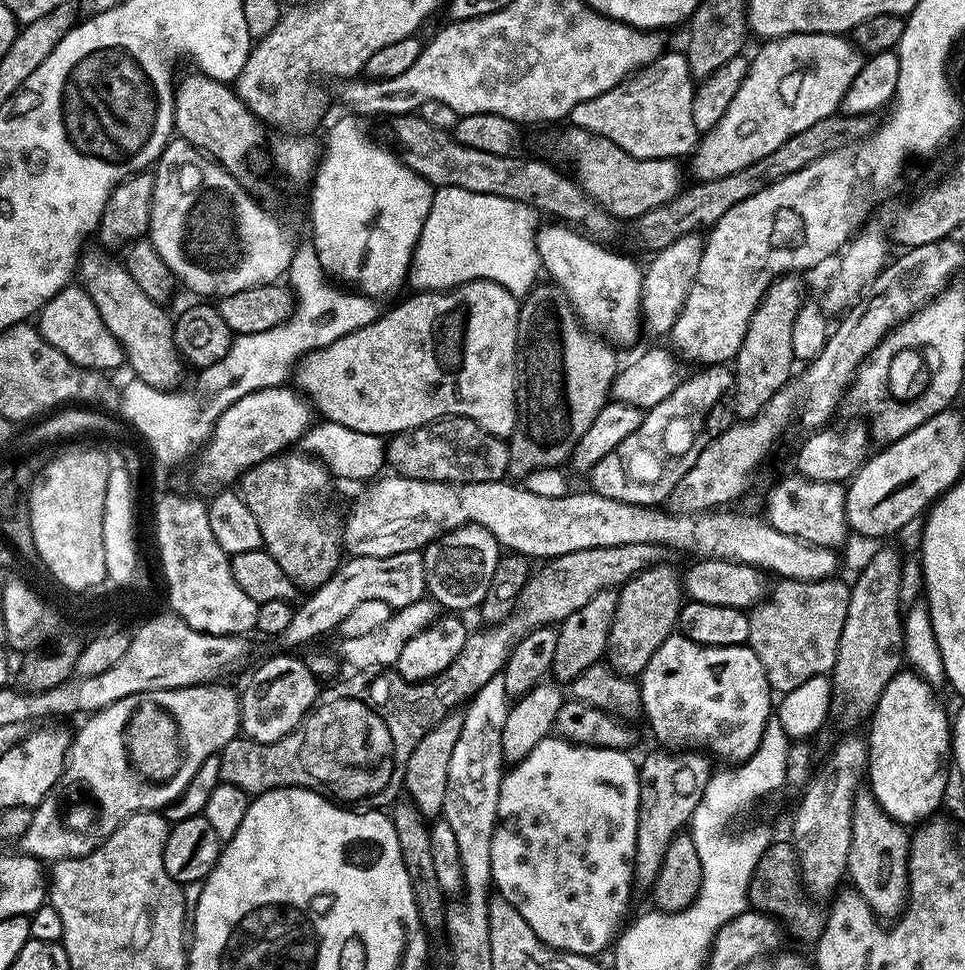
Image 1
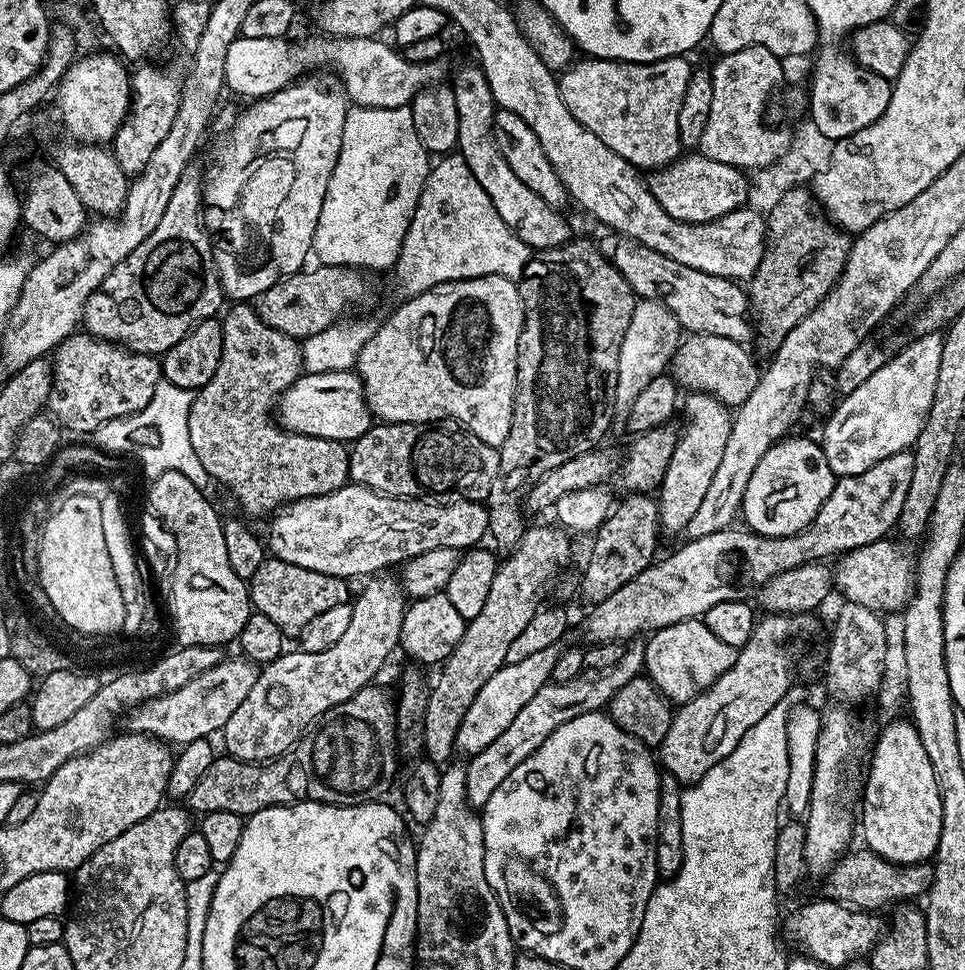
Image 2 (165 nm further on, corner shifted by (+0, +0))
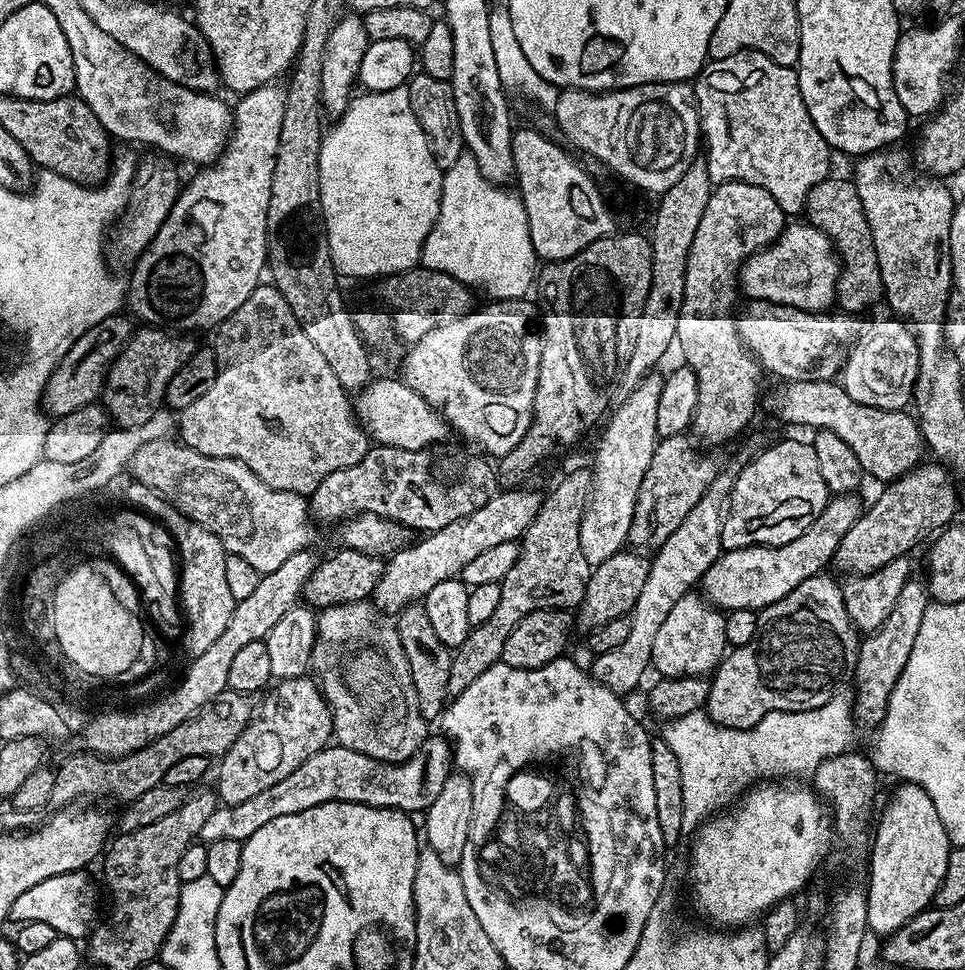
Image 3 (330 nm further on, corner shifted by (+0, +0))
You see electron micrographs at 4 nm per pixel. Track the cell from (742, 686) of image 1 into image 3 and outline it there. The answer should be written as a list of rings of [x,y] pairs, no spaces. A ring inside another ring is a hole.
[[[689,594],[678,598],[674,610],[670,610],[666,622],[662,622],[658,635],[654,637],[651,667],[657,668],[659,675],[664,678],[707,677],[715,673],[726,655],[728,644],[724,617],[725,613],[709,606],[703,595]]]

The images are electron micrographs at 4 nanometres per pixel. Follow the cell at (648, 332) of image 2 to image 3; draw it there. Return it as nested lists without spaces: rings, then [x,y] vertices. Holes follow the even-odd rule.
[[[650,374],[632,392],[627,393],[620,406],[607,419],[600,445],[596,448],[596,461],[590,464],[592,474],[592,493],[588,495],[588,504],[584,507],[584,517],[580,523],[580,545],[582,554],[586,554],[586,562],[593,566],[606,562],[614,554],[618,554],[628,544],[630,522],[634,518],[634,504],[638,502],[638,486],[642,486],[642,478],[646,474],[646,466],[650,466],[650,458],[654,458],[654,450],[658,443],[658,398],[662,394],[664,376]]]

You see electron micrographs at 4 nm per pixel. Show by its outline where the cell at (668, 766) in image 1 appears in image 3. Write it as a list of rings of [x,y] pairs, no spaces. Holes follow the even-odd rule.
[[[828,574],[806,578],[806,582],[790,590],[786,598],[759,609],[758,615],[760,621],[754,638],[750,638],[746,646],[732,648],[711,677],[706,711],[715,724],[724,728],[752,728],[762,722],[766,714],[775,712],[814,710],[830,702],[830,698],[841,691],[840,683],[856,670],[862,636],[846,610],[844,589],[839,579],[831,580]]]

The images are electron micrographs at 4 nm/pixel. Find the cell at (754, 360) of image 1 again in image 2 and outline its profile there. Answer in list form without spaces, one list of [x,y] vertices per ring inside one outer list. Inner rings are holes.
[[[807,187],[788,190],[782,200],[772,204],[767,213],[767,244],[764,257],[755,273],[750,279],[750,304],[754,309],[754,320],[760,323],[760,348],[767,354],[774,354],[782,346],[784,340],[792,336],[794,326],[830,294],[830,290],[838,282],[842,270],[848,261],[852,249],[852,240],[849,233],[836,227],[828,219],[825,211],[820,206],[819,200]]]

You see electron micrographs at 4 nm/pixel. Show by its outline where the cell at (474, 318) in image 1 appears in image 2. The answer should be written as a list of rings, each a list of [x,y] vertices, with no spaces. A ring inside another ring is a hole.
[[[479,276],[469,280],[453,280],[451,284],[439,284],[417,296],[409,296],[377,327],[376,333],[360,347],[354,361],[354,371],[359,376],[364,387],[364,397],[369,410],[377,421],[389,424],[427,424],[429,422],[449,421],[463,426],[472,432],[482,442],[486,442],[494,449],[500,449],[506,442],[506,434],[510,434],[512,421],[512,407],[516,397],[516,371],[518,370],[518,338],[522,334],[524,325],[524,303],[520,297],[520,290],[515,280],[508,280],[504,276]]]

